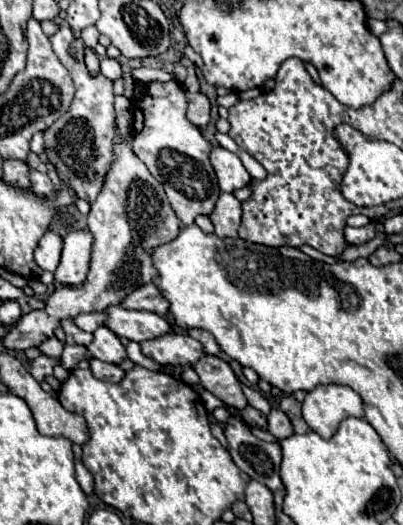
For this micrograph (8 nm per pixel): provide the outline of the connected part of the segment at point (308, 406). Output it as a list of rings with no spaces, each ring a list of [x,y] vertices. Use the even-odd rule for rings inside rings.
[[[319,385],[313,391],[309,391],[305,401],[303,401],[303,419],[323,439],[333,437],[339,423],[347,417],[363,417],[363,401],[351,387],[345,387],[345,385]]]

